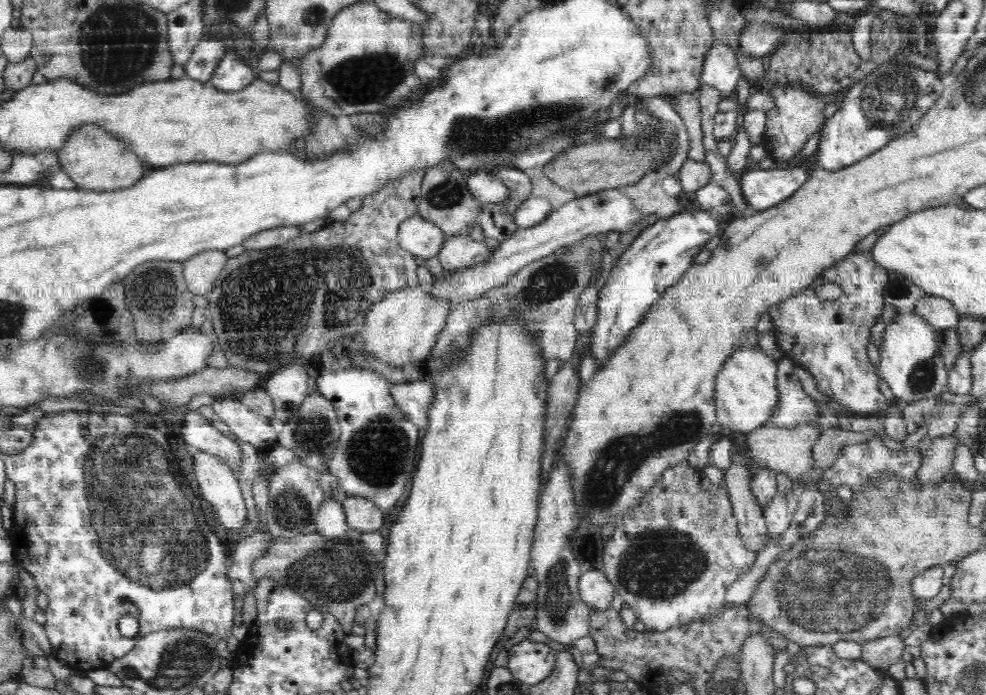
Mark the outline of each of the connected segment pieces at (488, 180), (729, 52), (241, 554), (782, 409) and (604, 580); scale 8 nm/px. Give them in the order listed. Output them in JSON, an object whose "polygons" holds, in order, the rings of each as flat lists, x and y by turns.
{"polygons":[[[475,171,468,173,466,184,470,193,482,204,500,204,500,200,508,197,508,187,504,186,500,179,494,178,494,174,486,174,486,171,478,171,478,174]],[[715,39,703,60,699,88,714,87,721,93,722,98,734,98,732,92,737,88,738,78,743,76,739,66,736,49]],[[261,525,250,536,238,539,237,543,231,543,229,558,233,564,229,566,230,582,240,580,244,586,254,587,252,564,256,558,264,556,268,546,272,546,272,540,276,537,269,533,266,525]],[[785,357,778,362,779,402,767,425,792,430,800,424,808,424,804,420,820,418,819,404,816,406,817,402,801,388,801,382,794,372,796,367,795,362]],[[592,568,580,576,578,590,581,601,584,601,590,610,603,611,611,606,615,588,604,572]]]}

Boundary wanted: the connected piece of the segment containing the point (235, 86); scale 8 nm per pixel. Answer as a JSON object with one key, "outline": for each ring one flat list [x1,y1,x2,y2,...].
{"outline":[[228,51,220,60,209,82,214,89,222,92,237,92,249,86,256,77,256,71,246,65,239,55]]}

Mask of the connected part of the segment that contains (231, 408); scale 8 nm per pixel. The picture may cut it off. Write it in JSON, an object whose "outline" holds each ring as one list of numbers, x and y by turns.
{"outline":[[237,397,215,398,211,406,238,440,254,446,257,450,272,442,278,442,278,428,270,418,250,411]]}

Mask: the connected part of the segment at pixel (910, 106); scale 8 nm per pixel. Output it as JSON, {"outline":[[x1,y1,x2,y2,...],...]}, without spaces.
{"outline":[[908,61,877,66,872,74,843,93,839,110,821,129,816,150,819,168,840,170,878,152,890,140,916,124,936,104,945,87,946,80,938,77,935,71,926,71]]}

